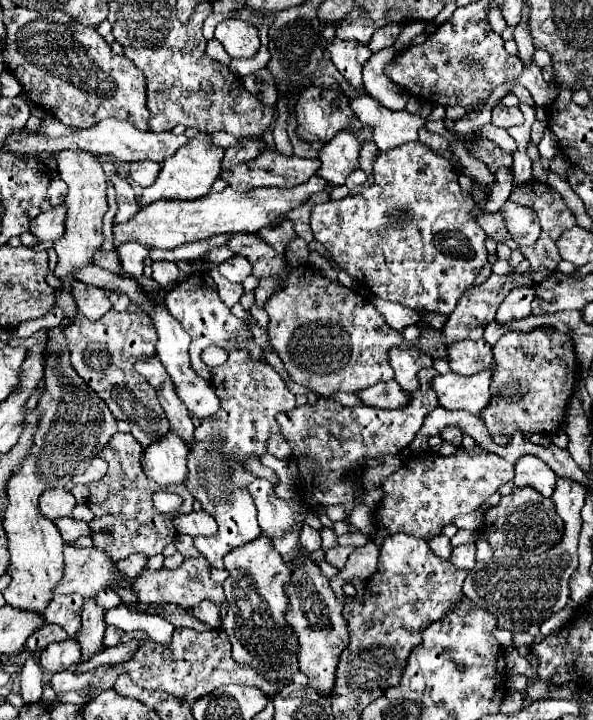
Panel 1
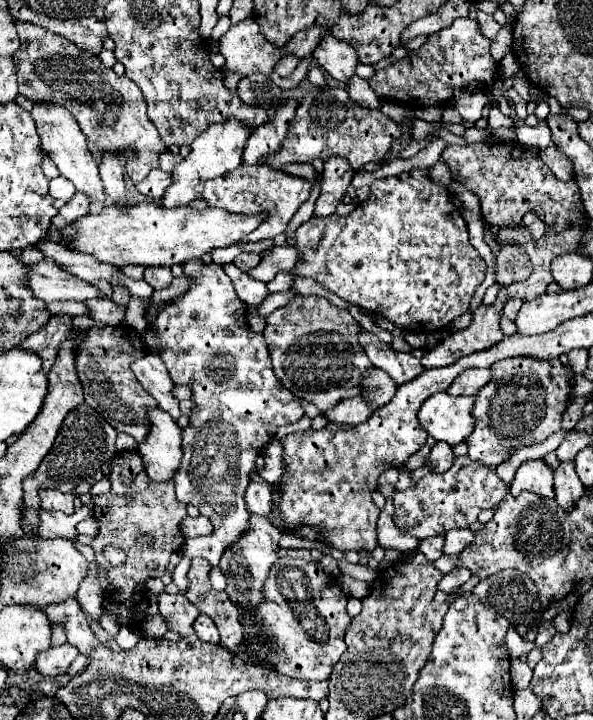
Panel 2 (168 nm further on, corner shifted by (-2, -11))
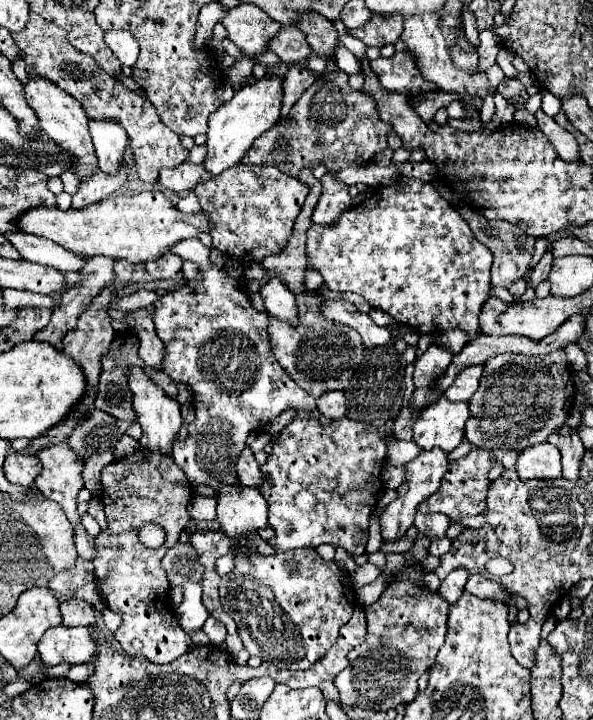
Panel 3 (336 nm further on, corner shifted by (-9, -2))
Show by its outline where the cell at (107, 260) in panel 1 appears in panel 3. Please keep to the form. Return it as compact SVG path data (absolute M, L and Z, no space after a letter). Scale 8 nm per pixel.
M21 231L3 233L3 235L27 261L49 265L59 271L81 271L87 263L87 257L73 255L73 251L67 251L59 243L53 243L45 237L37 237L37 235L29 235L29 233L21 233Z

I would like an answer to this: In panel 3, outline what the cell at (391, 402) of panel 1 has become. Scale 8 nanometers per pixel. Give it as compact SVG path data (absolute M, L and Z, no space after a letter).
M341 391L325 393L317 399L317 409L329 419L343 419L347 415L347 397Z

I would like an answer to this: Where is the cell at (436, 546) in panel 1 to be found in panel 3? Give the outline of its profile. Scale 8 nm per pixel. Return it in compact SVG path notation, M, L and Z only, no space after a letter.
M417 513L415 517L415 527L421 535L429 537L429 539L439 539L439 537L447 537L447 529L449 529L449 517L445 515L421 515Z

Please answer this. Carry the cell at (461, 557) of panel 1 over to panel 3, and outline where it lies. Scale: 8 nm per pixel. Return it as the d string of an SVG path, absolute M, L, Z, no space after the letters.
M459 567L459 569L451 571L443 579L443 583L439 587L439 595L445 597L447 603L455 603L461 597L461 593L463 593L463 587L467 583L467 577L469 577L469 571L465 567Z

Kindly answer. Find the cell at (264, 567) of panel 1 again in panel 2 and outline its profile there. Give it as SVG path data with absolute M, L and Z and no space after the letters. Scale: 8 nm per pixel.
M250 516L250 532L246 532L246 536L242 536L242 540L238 540L238 544L232 544L230 548L226 548L226 554L222 556L222 562L218 564L220 570L224 572L224 576L228 578L228 586L226 586L226 594L230 596L232 602L236 602L238 606L258 606L262 600L262 584L268 578L268 570L270 566L278 560L278 540L280 540L280 530L266 518L266 516Z

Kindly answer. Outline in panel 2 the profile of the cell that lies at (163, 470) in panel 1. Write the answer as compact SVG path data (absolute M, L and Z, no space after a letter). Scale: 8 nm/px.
M150 408L148 412L150 432L146 440L138 446L138 454L144 460L148 476L156 482L170 480L182 460L182 430L172 420L170 414L160 408Z

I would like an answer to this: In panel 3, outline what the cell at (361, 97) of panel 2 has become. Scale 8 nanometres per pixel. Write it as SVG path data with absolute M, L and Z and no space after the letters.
M343 45L335 47L335 55L337 55L337 65L343 73L347 73L347 75L361 75L363 73L361 61L349 49L345 49Z

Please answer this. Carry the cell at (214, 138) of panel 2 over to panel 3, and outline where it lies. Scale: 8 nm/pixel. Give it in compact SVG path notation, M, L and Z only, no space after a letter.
M265 75L261 81L241 87L231 101L223 103L213 115L209 115L209 131L207 131L207 143L205 143L207 155L201 165L213 177L237 165L243 159L243 155L249 151L253 141L277 123L279 109L281 109L281 81L277 77Z

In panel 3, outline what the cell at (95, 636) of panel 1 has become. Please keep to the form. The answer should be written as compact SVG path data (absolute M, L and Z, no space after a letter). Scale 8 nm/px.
M75 527L75 545L83 561L91 563L95 559L95 539L83 531L83 527Z

